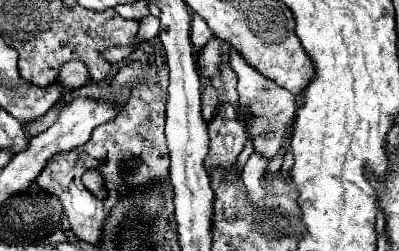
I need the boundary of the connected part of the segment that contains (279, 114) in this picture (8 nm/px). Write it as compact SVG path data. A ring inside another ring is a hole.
M233 51L229 55L229 61L231 61L233 71L239 77L239 85L237 85L237 91L239 91L239 97L241 97L239 99L241 101L239 115L241 115L241 119L245 119L245 113L253 113L255 119L245 121L247 133L253 137L255 151L259 151L265 159L271 159L281 149L283 139L285 139L285 131L287 131L291 119L295 117L295 109L297 109L295 103L293 103L295 95L291 95L287 89L277 87L273 81L261 77L261 73L251 69L251 65L247 65L247 61L237 51Z

